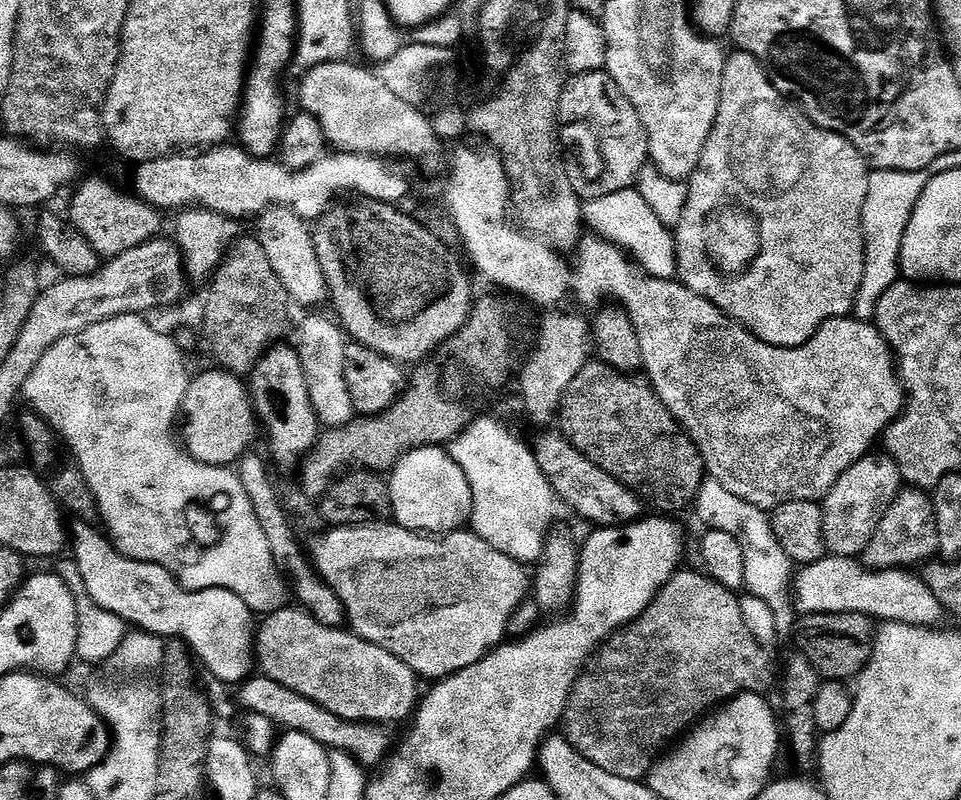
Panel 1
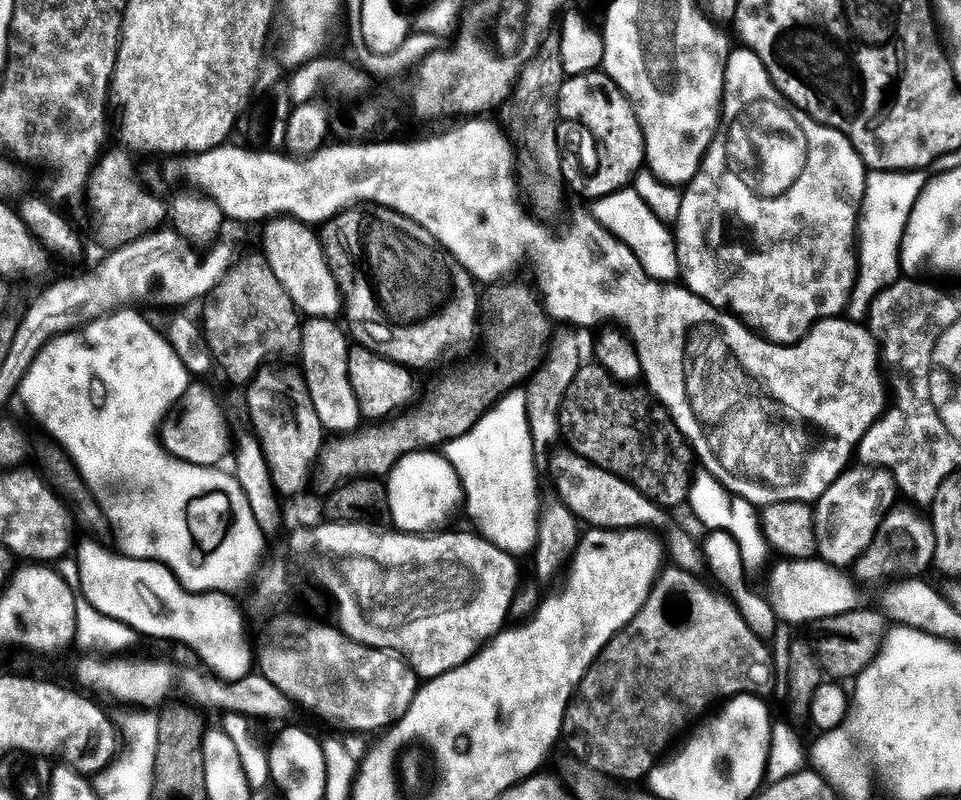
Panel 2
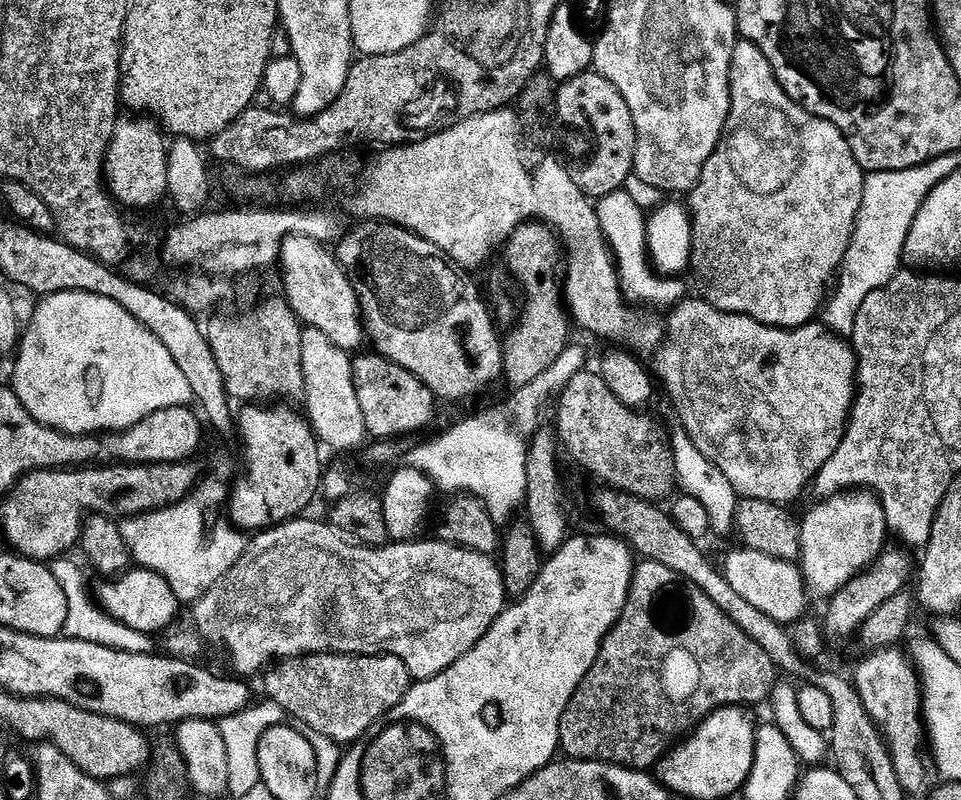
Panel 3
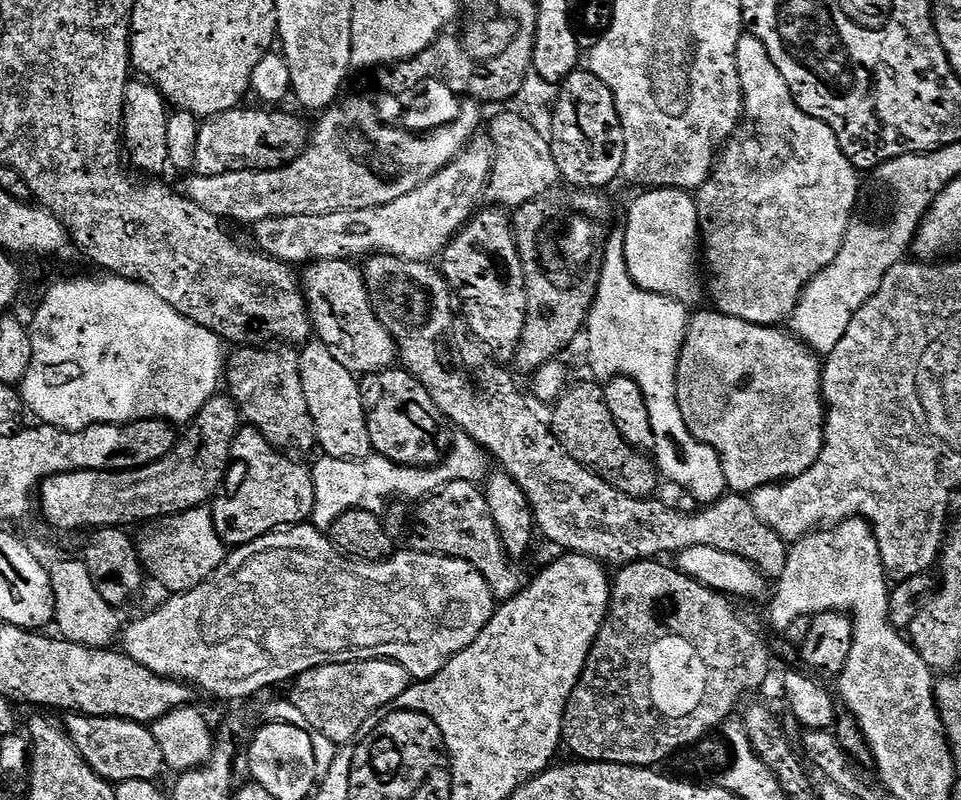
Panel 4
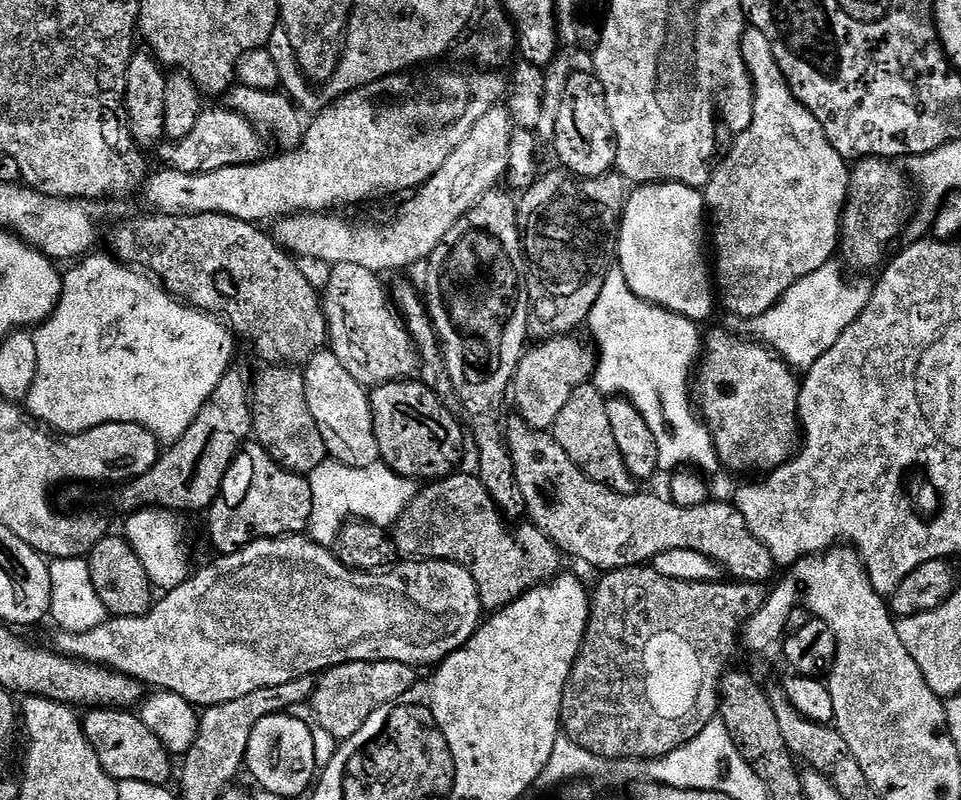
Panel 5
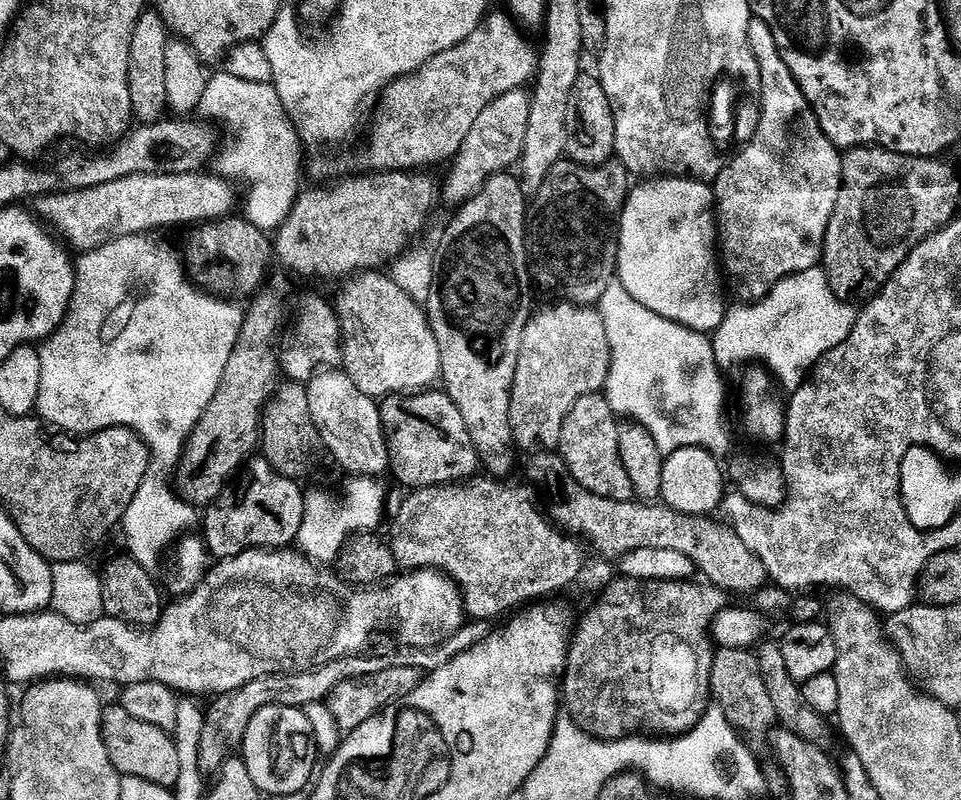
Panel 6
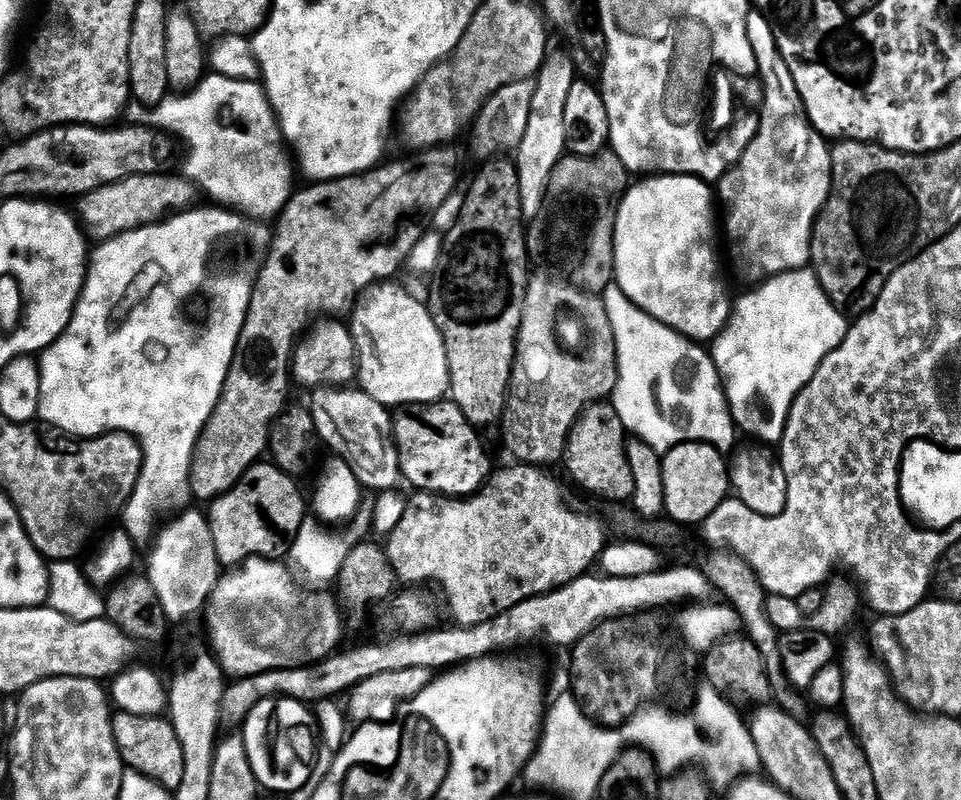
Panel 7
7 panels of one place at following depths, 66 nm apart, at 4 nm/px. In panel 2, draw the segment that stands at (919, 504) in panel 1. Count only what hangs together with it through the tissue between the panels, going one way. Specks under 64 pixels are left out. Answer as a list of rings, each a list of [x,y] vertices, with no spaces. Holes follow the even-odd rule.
[[[896,506],[885,515],[880,529],[876,532],[874,542],[860,556],[854,565],[855,579],[861,585],[884,584],[887,580],[899,582],[919,580],[925,575],[927,568],[931,569],[936,562],[934,546],[934,530],[927,519],[922,520],[912,512],[906,512],[901,506]]]

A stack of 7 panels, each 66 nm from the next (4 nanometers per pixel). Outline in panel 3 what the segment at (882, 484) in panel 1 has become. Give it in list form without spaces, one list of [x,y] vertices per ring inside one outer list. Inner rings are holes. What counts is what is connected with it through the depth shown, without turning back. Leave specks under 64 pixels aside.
[[[849,490],[840,493],[839,496],[831,496],[823,499],[817,508],[806,513],[799,521],[800,526],[800,560],[805,585],[812,588],[820,596],[831,598],[845,588],[851,580],[855,579],[871,566],[886,547],[884,539],[890,536],[890,529],[879,495],[869,490]]]

